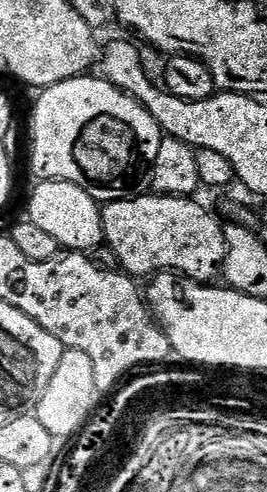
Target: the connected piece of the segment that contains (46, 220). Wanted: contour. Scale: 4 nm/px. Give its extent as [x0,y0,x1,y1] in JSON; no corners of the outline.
[28,180,105,254]

